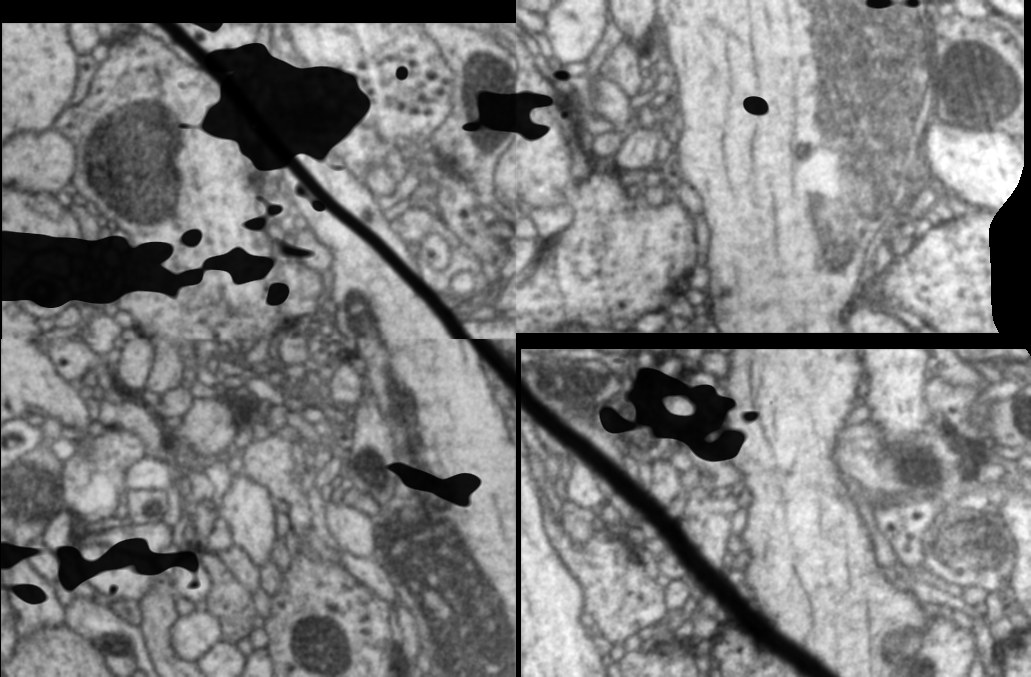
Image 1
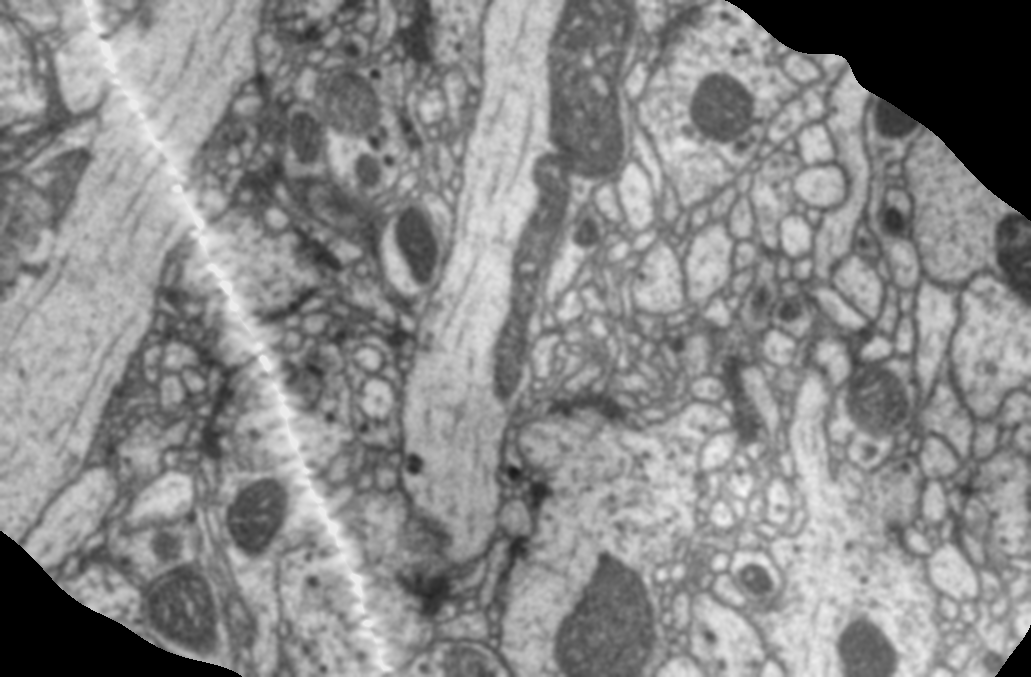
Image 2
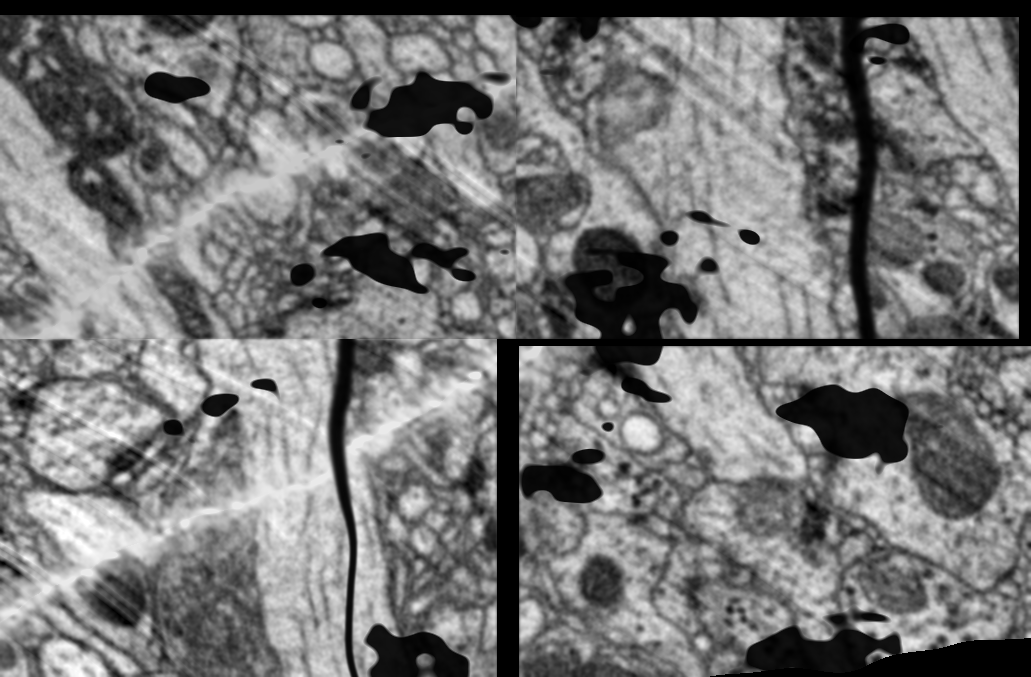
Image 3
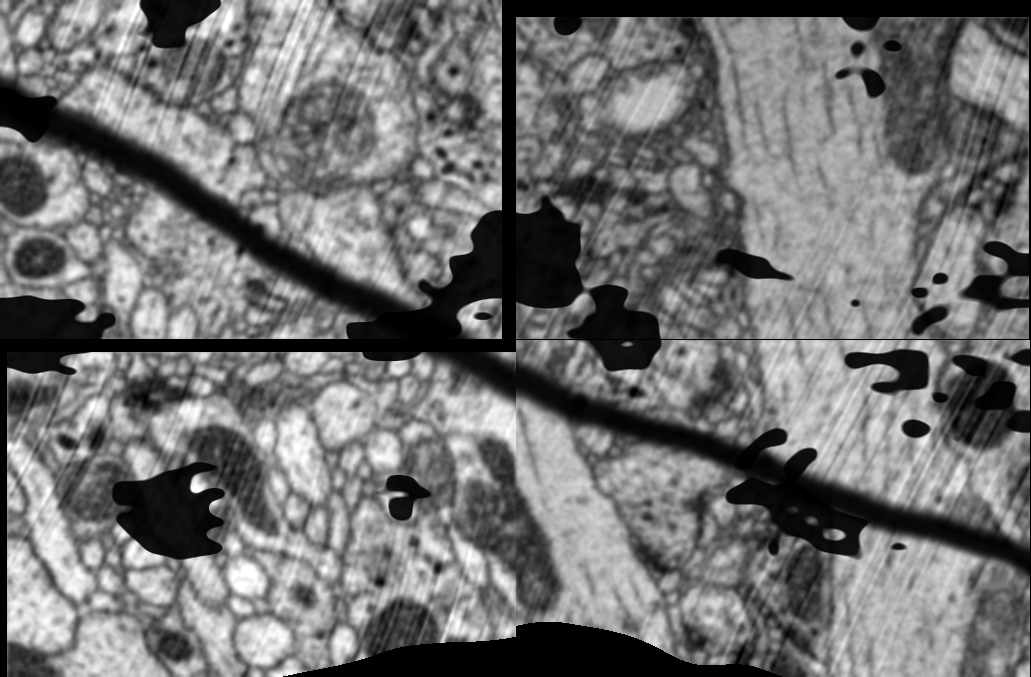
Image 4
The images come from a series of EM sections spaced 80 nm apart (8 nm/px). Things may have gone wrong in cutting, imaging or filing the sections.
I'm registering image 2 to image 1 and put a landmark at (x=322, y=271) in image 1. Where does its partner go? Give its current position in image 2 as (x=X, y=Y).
(x=514, y=437)

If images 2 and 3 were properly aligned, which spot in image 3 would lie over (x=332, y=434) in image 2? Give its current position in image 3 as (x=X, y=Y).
(x=631, y=485)

